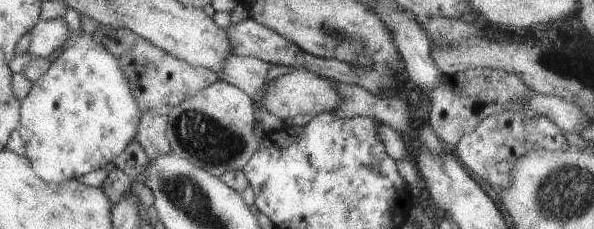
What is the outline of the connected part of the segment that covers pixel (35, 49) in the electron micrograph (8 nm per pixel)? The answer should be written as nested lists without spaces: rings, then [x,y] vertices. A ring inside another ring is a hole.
[[[63,18],[38,21],[30,30],[27,51],[34,57],[53,57],[69,35]]]

